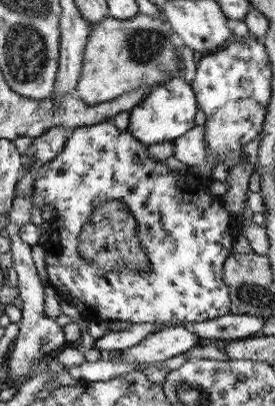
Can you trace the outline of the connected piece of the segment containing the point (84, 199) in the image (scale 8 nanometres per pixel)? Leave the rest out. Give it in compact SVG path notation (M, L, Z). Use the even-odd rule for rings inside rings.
M98 121L98 124L92 124L92 126L82 126L74 128L70 138L65 140L65 146L62 148L58 155L50 160L49 163L44 164L40 170L34 173L34 193L32 194L32 204L34 208L41 210L44 206L49 204L54 207L55 217L52 220L51 227L48 231L48 240L50 241L50 258L46 258L46 281L50 284L60 300L66 301L68 304L72 304L79 311L79 315L82 320L86 322L102 322L108 320L121 320L127 325L130 324L142 324L143 322L149 322L150 324L186 324L190 322L198 322L202 320L210 320L222 316L229 312L230 299L226 284L223 279L223 265L226 258L232 252L232 242L237 235L237 231L233 230L230 223L230 214L226 211L223 204L220 202L220 198L209 195L206 188L206 179L198 178L193 174L172 172L166 168L162 162L156 162L152 160L148 154L146 154L147 146L135 140L127 132L120 132L120 130L114 128L112 121ZM118 200L124 207L126 207L131 215L134 217L136 228L135 236L139 245L144 249L146 257L148 257L148 263L150 263L150 270L148 272L132 272L128 268L120 268L118 272L104 272L98 266L92 266L88 264L79 253L77 247L77 236L84 223L90 218L92 211L98 208L100 204Z

